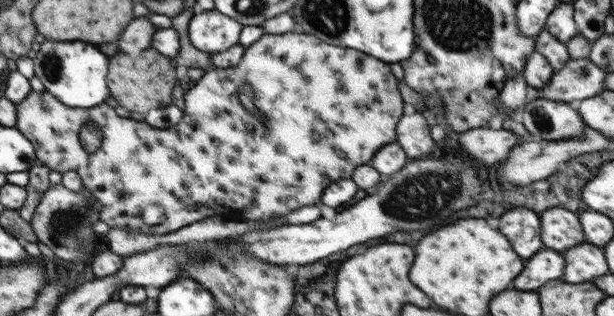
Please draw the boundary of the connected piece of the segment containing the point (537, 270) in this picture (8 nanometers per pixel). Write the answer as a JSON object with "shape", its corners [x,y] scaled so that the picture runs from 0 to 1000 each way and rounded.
{"shape":[[[879,791],[873,810],[866,810],[847,873],[837,886],[840,918],[873,918],[893,886],[912,880],[919,861],[919,816],[909,797],[899,791]]]}

